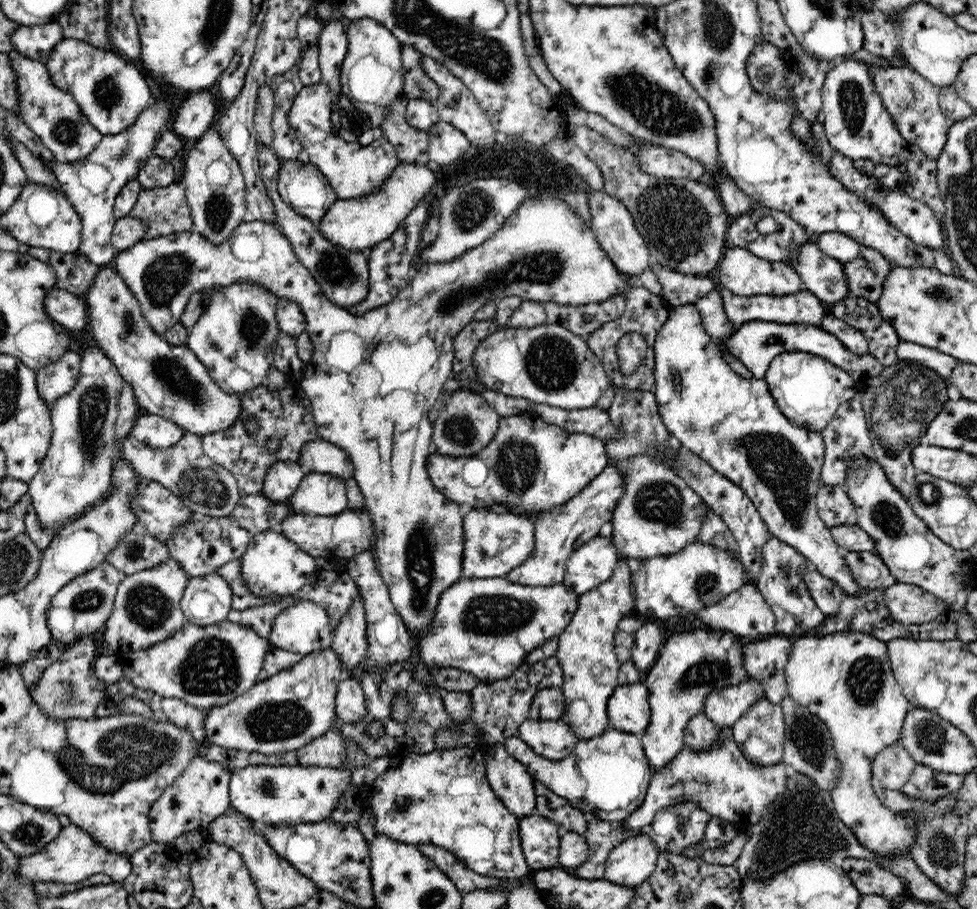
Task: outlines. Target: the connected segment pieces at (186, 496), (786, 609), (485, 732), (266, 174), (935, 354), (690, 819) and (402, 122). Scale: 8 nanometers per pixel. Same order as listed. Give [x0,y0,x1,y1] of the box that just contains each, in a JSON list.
[[120,431,240,518],[756,536,825,639],[438,657,564,749],[259,144,371,307],[896,341,961,387],[648,801,711,854],[379,96,429,164]]

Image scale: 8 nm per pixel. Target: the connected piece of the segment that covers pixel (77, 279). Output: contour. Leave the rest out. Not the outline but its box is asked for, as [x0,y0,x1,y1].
[27,247,100,297]

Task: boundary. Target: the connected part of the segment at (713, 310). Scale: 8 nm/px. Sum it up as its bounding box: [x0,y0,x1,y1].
[694,289,738,345]

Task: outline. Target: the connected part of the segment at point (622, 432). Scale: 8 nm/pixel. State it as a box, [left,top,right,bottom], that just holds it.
[603,389,682,472]

